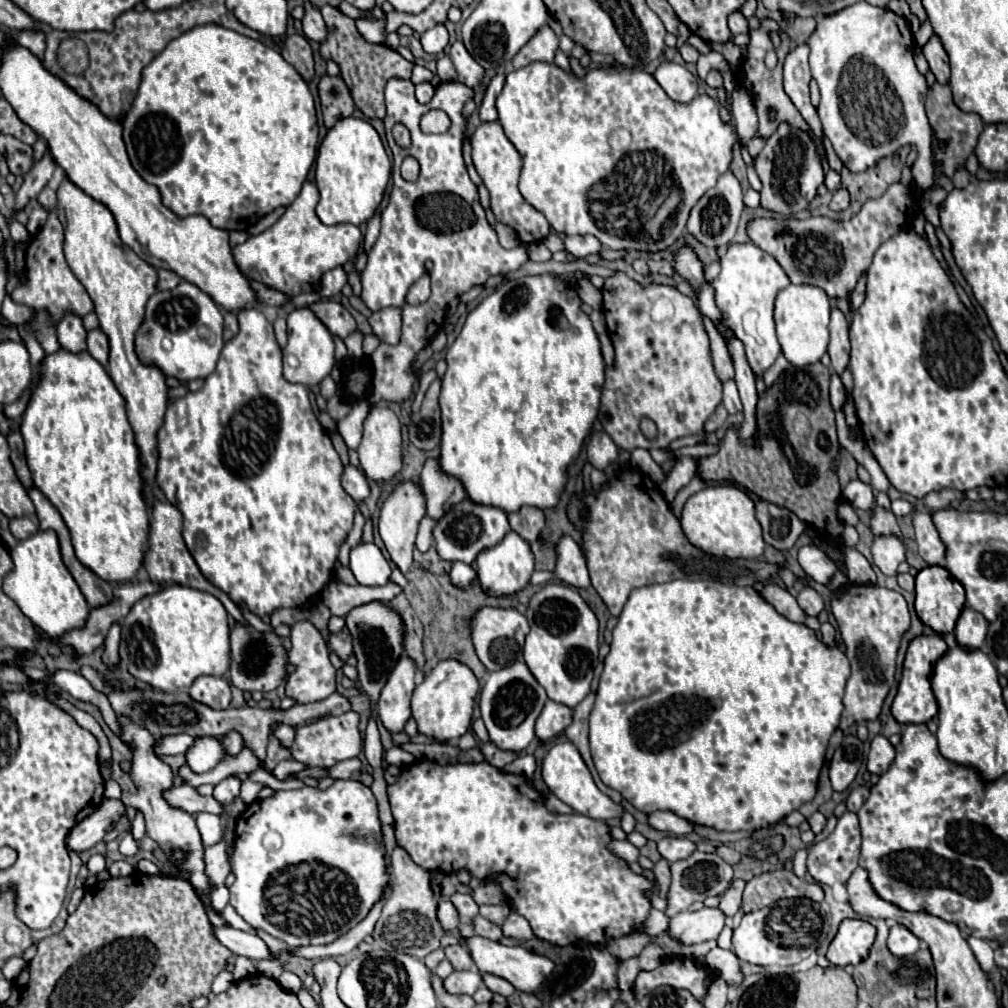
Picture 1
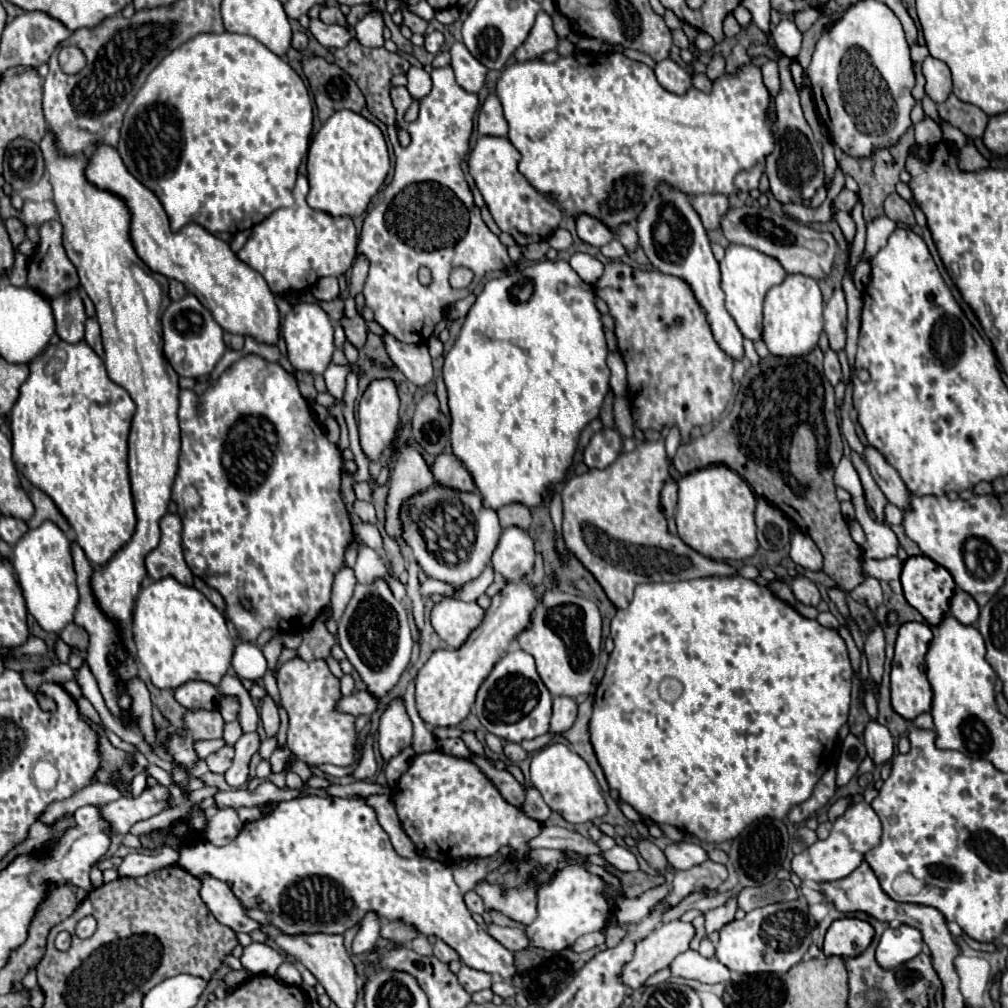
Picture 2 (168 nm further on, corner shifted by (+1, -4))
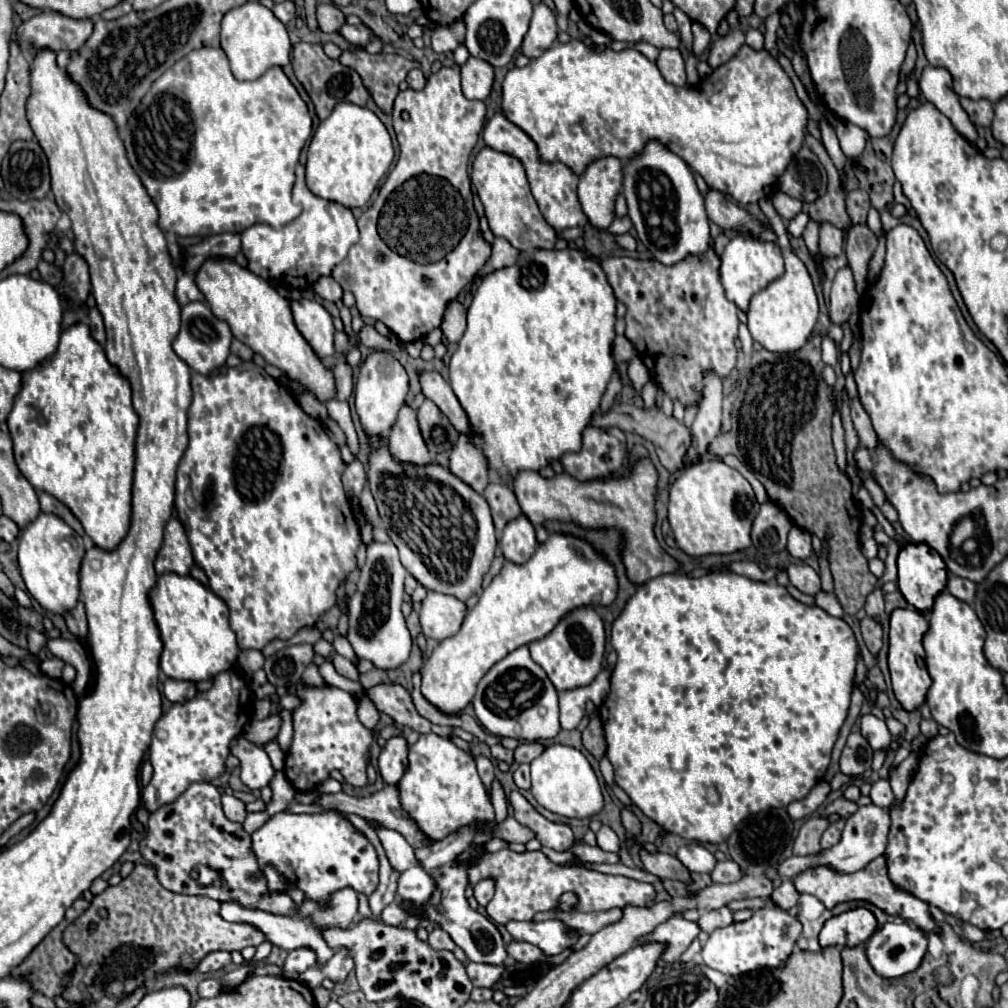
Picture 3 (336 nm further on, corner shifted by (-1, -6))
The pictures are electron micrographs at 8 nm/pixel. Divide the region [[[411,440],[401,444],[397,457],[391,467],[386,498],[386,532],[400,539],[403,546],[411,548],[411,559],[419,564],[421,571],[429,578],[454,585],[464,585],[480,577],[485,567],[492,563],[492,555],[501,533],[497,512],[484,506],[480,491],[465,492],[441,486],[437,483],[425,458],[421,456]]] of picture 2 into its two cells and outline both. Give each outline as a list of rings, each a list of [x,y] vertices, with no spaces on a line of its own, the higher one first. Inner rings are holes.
[[[411,440],[406,441],[401,444],[391,467],[386,498],[386,532],[395,539],[400,539],[402,532],[398,521],[401,503],[436,482],[432,467],[427,465],[428,462],[421,455]]]
[[[433,483],[419,494],[410,495],[401,503],[398,511],[401,525],[400,540],[403,546],[411,548],[411,559],[419,564],[421,571],[429,578],[454,585],[464,585],[480,577],[485,567],[492,563],[492,555],[499,542],[501,533],[497,512],[484,506],[480,491],[465,492]]]

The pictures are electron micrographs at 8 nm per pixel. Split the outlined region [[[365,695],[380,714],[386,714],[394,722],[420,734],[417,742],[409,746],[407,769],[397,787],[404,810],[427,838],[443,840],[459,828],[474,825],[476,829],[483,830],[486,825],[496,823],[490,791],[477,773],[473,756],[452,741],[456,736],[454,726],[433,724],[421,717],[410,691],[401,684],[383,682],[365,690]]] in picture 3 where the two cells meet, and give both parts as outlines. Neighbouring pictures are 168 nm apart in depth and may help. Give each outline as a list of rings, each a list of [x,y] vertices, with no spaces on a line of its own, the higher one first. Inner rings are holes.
[[[383,682],[365,690],[365,695],[380,714],[390,716],[394,722],[408,726],[420,735],[437,734],[445,739],[453,739],[456,736],[454,726],[433,724],[421,717],[415,709],[410,691],[401,684]]]
[[[437,734],[419,735],[417,742],[409,746],[407,769],[397,787],[404,810],[415,820],[419,830],[432,841],[443,840],[459,828],[474,825],[476,829],[483,830],[486,825],[496,823],[490,791],[477,773],[473,756],[459,748],[452,739],[441,738]]]

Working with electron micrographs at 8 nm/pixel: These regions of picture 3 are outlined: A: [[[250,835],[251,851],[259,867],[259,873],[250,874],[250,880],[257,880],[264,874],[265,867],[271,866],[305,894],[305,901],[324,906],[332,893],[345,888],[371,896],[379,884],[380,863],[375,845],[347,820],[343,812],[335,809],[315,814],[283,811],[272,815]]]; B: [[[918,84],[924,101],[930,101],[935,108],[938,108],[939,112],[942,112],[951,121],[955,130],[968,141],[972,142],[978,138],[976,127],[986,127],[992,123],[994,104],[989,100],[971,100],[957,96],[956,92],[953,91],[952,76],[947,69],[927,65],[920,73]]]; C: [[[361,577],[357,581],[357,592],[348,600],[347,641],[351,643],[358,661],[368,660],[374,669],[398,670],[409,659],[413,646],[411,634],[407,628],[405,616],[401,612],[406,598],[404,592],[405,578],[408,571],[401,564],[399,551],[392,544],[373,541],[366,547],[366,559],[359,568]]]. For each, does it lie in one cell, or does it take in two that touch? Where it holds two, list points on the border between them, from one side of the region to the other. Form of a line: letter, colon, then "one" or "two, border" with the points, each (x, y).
A: one
B: two, border (960, 97), (958, 101), (962, 109), (976, 126)
C: one

